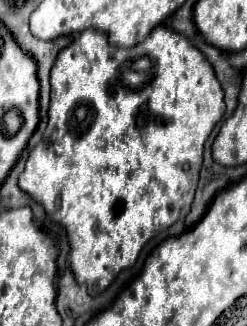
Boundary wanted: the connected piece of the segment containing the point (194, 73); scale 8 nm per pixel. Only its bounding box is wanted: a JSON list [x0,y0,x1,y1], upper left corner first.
[18,25,224,295]

